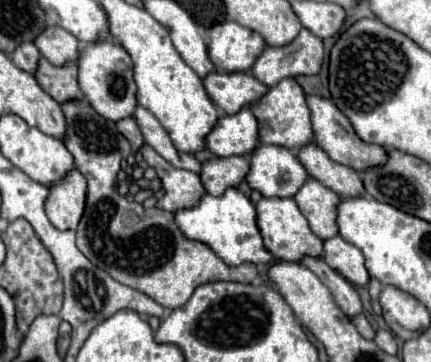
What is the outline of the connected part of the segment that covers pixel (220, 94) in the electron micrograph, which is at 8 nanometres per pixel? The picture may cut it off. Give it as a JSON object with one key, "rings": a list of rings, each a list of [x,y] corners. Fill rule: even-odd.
{"rings":[[[212,71],[202,79],[202,85],[208,97],[214,101],[214,105],[224,109],[224,113],[228,115],[258,101],[268,91],[264,83],[258,83],[258,79],[242,71],[236,73]]]}

